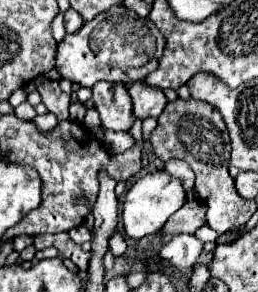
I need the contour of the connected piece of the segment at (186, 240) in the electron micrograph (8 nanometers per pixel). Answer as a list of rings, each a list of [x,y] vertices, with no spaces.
[[[177,234],[161,248],[159,256],[163,260],[167,260],[175,270],[179,270],[181,274],[189,276],[193,266],[195,266],[195,260],[201,254],[201,250],[209,254],[209,252],[215,250],[215,246],[217,246],[215,242],[203,246],[203,242],[197,240],[193,234]]]

